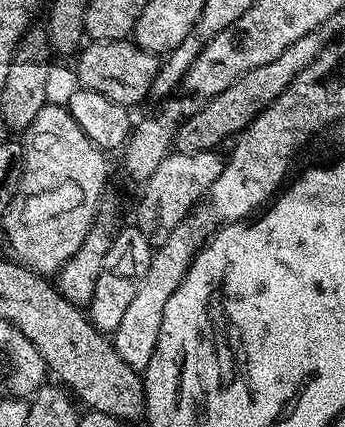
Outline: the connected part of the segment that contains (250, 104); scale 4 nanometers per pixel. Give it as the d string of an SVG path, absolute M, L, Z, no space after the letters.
M324 30L307 33L307 37L299 37L295 45L291 45L275 61L267 65L259 65L259 69L251 69L241 79L237 79L231 85L231 89L223 89L219 97L215 97L206 103L201 110L196 111L190 119L181 124L175 136L175 147L177 151L213 151L224 141L225 138L236 136L248 127L249 122L259 112L268 107L283 94L294 86L293 78L300 73L304 67L309 67L317 59L317 54L325 47Z

